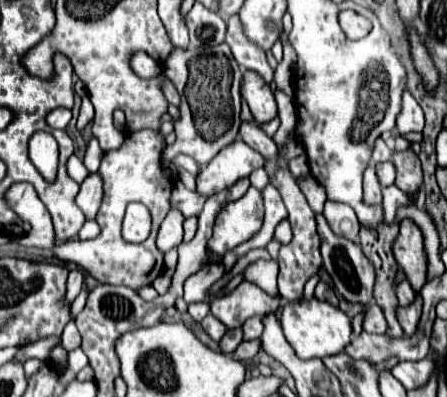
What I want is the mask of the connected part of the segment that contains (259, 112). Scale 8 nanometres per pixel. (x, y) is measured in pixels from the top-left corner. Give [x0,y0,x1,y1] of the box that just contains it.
[241,71,277,123]

